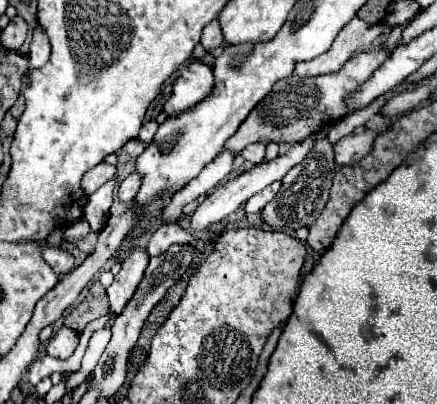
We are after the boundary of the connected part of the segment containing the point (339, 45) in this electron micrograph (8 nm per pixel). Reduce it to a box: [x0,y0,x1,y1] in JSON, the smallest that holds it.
[293,16,388,78]

